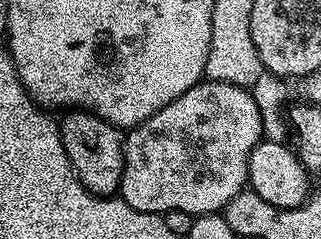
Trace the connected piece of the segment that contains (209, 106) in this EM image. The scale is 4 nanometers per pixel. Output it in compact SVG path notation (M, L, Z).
M203 80L125 135L124 172L118 194L136 212L163 216L173 210L195 216L219 213L232 196L247 189L250 153L263 138L260 108L247 87Z

